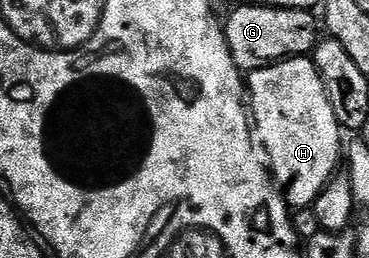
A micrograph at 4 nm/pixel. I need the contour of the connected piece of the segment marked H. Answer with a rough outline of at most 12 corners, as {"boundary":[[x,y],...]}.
{"boundary":[[309,56],[249,74],[261,152],[291,210],[313,206],[344,130]]}

